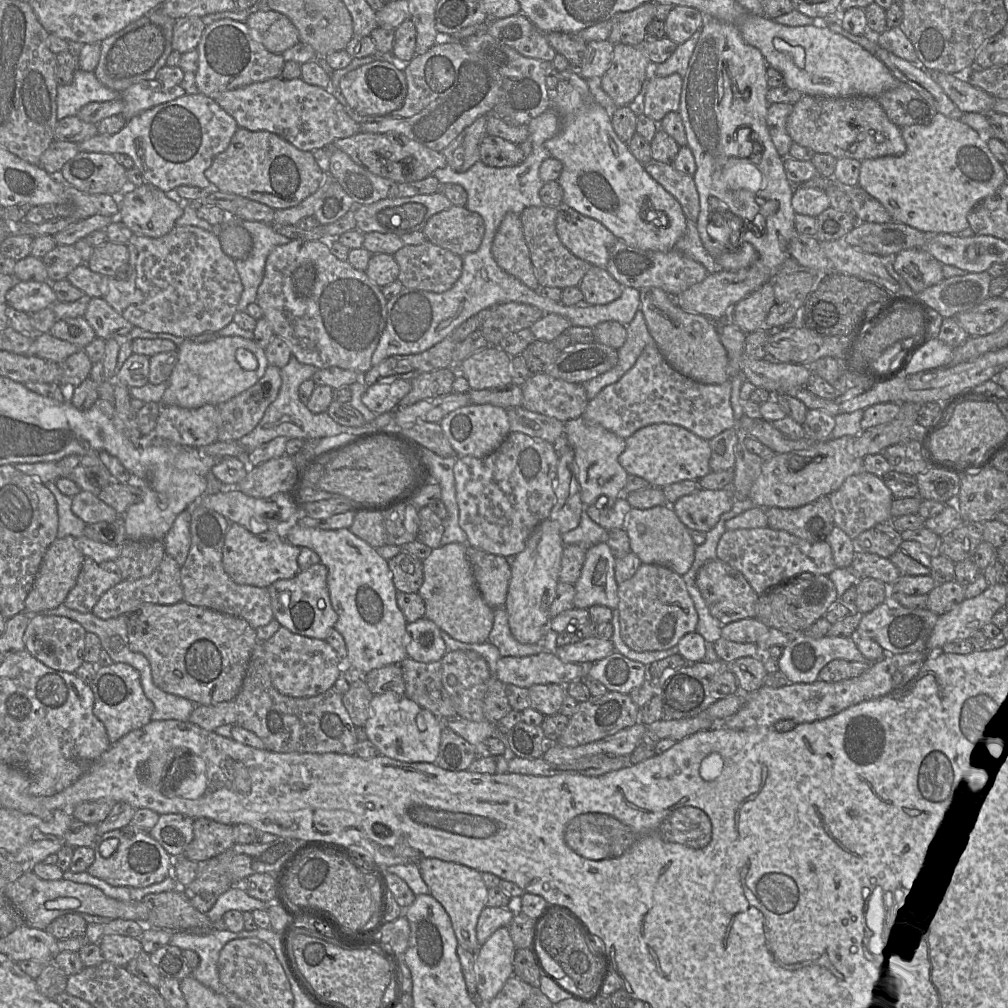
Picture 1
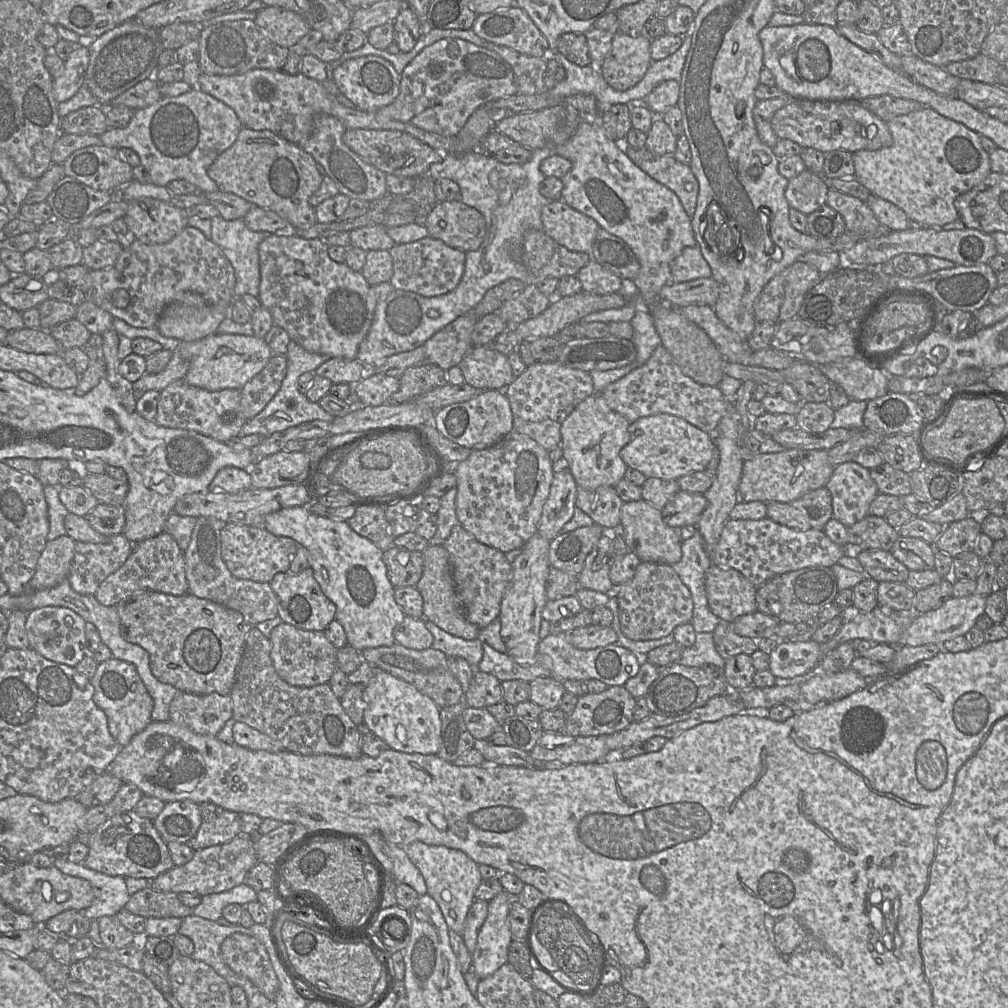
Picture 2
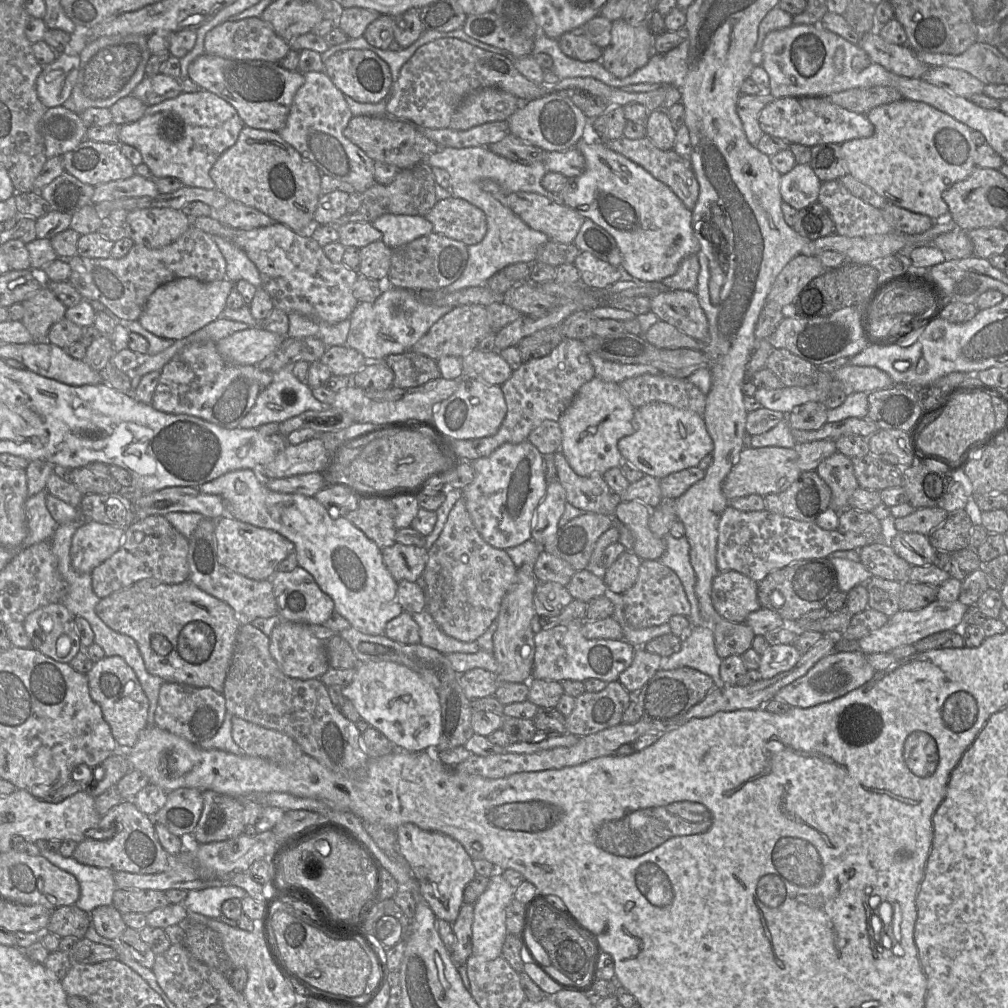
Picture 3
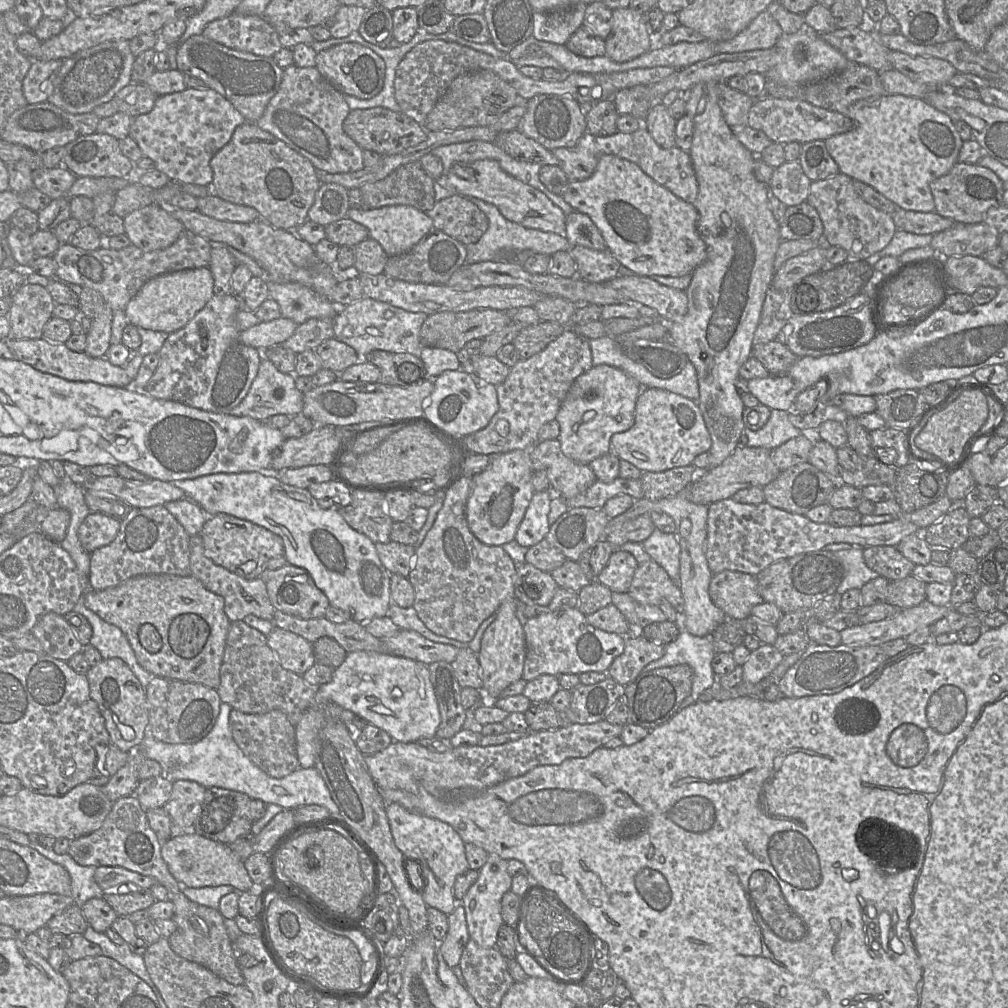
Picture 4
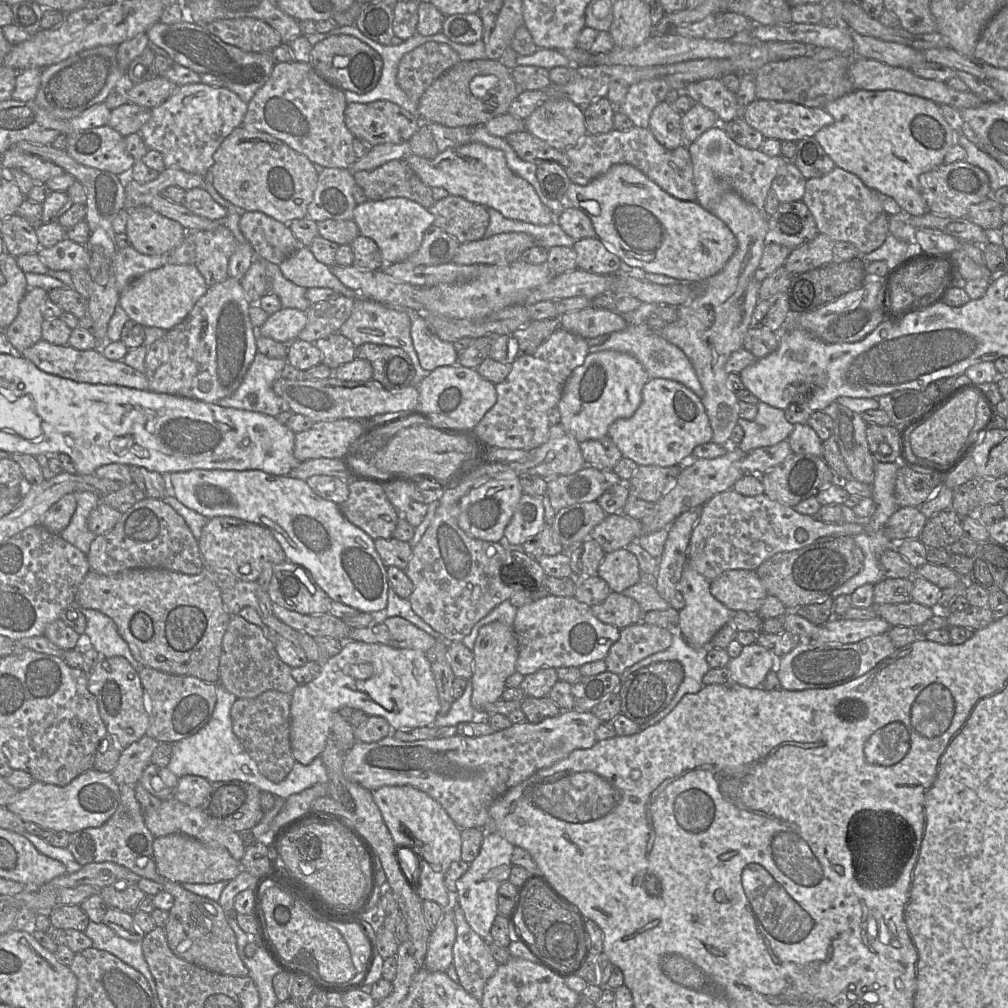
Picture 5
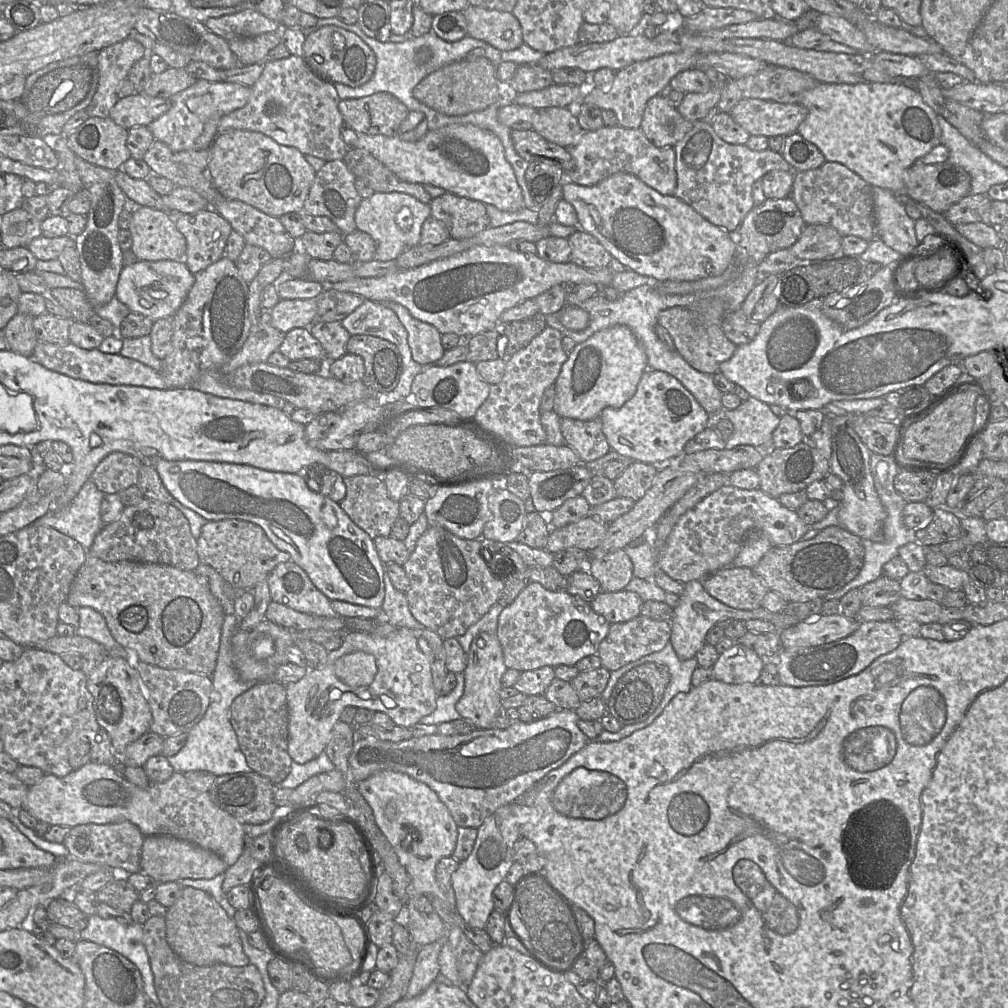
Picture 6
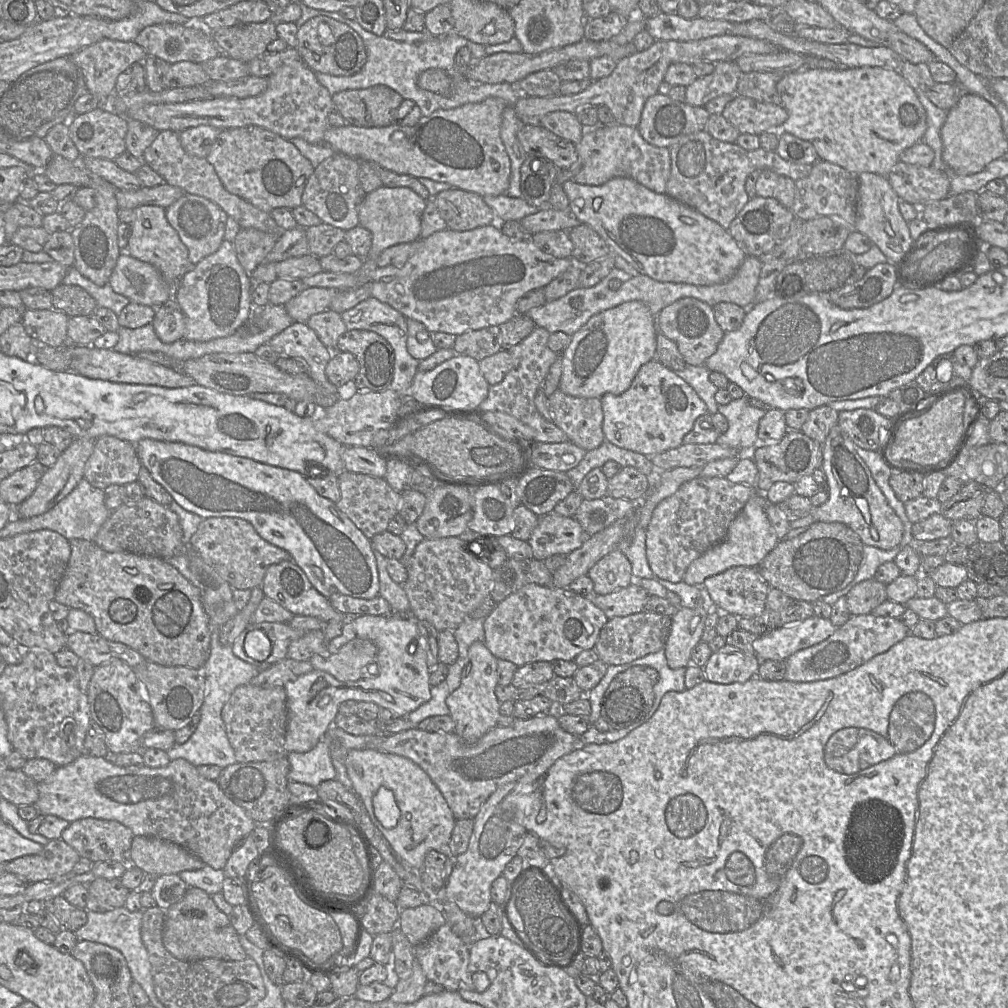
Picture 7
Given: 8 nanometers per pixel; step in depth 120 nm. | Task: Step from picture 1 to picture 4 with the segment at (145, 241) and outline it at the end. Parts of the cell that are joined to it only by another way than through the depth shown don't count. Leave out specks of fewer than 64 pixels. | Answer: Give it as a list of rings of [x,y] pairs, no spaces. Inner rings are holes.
[[[184,230],[178,239],[162,250],[143,251],[130,244],[122,249],[111,249],[106,245],[96,250],[83,250],[70,243],[61,244],[58,250],[52,255],[57,264],[56,277],[66,284],[77,284],[82,287],[91,288],[97,291],[113,311],[125,310],[128,302],[138,293],[141,287],[150,279],[176,271],[208,267],[211,259],[212,243],[204,237],[191,231]]]

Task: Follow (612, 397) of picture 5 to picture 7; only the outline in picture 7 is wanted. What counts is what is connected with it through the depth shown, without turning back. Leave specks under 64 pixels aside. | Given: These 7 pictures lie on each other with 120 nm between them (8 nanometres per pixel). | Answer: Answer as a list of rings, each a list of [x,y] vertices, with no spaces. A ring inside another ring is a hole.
[[[632,300],[624,302],[616,307],[604,310],[593,315],[588,322],[581,327],[574,335],[570,337],[569,345],[562,353],[562,375],[560,379],[559,389],[567,395],[581,398],[601,398],[606,393],[620,395],[629,389],[633,379],[642,365],[654,359],[656,349],[656,335],[657,335],[657,317],[655,318],[651,313],[649,307],[639,301]]]

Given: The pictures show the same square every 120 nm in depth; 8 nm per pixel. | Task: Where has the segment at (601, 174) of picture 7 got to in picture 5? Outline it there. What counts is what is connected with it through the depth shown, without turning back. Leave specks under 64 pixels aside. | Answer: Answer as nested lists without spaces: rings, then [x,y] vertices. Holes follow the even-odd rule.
[[[633,127],[629,130],[612,129],[607,133],[588,134],[582,140],[564,150],[569,159],[566,173],[572,183],[587,185],[593,179],[607,172],[613,165],[629,164],[669,195],[684,201],[696,201],[693,165],[686,146],[667,149],[653,136],[649,128]]]

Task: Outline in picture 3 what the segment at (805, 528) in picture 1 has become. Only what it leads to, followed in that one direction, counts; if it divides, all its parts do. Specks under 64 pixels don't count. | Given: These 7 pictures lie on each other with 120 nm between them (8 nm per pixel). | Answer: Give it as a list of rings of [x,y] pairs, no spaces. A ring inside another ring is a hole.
[[[804,471],[785,491],[764,496],[765,509],[802,522],[815,522],[831,506],[832,491],[816,471]]]

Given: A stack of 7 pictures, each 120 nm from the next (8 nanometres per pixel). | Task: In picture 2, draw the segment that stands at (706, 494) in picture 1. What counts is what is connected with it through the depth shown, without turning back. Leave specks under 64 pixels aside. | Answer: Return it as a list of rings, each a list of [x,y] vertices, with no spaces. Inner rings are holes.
[[[679,491],[661,509],[662,518],[672,528],[695,526],[706,506],[703,493]]]

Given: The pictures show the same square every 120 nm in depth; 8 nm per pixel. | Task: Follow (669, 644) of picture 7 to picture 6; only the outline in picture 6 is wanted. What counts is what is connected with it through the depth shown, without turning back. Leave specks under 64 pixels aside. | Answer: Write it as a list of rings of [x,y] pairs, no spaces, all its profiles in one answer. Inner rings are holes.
[[[692,580],[684,584],[684,591],[680,596],[679,604],[674,608],[674,616],[671,621],[670,643],[672,644],[678,658],[682,661],[695,657],[696,653],[706,644],[706,635],[716,623],[723,619],[737,619],[746,621],[759,619],[772,622],[777,631],[790,627],[784,624],[776,613],[770,612],[762,607],[755,610],[735,609],[723,604],[712,597],[699,580]]]

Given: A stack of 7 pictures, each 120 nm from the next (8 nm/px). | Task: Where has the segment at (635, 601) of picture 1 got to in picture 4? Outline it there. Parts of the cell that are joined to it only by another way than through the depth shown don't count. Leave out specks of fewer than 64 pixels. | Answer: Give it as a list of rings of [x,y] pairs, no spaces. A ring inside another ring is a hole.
[[[654,560],[638,564],[628,594],[638,603],[643,605],[657,605],[661,599],[667,599],[677,612],[684,612],[685,600],[678,585],[669,576],[667,571]]]

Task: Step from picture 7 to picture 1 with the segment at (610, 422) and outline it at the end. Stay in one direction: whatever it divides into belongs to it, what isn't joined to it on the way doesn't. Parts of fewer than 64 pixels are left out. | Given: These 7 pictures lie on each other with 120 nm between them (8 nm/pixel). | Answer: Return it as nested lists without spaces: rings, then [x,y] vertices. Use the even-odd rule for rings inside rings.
[[[651,424],[640,428],[625,440],[626,448],[618,458],[620,465],[628,474],[645,479],[653,487],[663,488],[683,480],[698,481],[711,472],[709,442],[682,426]]]

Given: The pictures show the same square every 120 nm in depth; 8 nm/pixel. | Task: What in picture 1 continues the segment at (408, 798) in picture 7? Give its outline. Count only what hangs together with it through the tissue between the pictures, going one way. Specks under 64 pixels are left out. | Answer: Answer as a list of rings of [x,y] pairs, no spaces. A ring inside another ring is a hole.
[[[433,857],[423,858],[417,865],[430,894],[448,913],[458,944],[476,953],[480,947],[476,937],[476,926],[482,910],[486,907],[488,896],[488,887],[481,873],[463,864]]]

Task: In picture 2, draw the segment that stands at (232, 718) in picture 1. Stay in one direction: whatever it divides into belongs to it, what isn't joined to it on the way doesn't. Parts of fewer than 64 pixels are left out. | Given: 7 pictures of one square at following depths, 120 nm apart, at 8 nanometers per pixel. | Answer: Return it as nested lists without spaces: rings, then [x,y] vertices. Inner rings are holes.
[[[178,692],[169,706],[169,720],[195,733],[215,736],[233,717],[229,695]]]

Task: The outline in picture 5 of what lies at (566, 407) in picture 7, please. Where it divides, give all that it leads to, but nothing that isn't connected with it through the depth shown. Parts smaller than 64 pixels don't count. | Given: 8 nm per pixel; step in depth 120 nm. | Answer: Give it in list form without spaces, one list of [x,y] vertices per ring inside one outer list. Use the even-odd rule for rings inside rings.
[[[608,435],[600,439],[580,442],[579,447],[586,465],[598,470],[613,470],[623,457]]]

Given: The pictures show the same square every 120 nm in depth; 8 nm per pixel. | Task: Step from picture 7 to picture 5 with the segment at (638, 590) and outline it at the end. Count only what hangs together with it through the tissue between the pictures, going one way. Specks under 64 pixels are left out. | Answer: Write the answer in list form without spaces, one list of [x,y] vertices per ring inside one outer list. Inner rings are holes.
[[[611,592],[602,603],[591,609],[601,622],[618,629],[643,622],[645,614],[636,600],[616,592]]]

